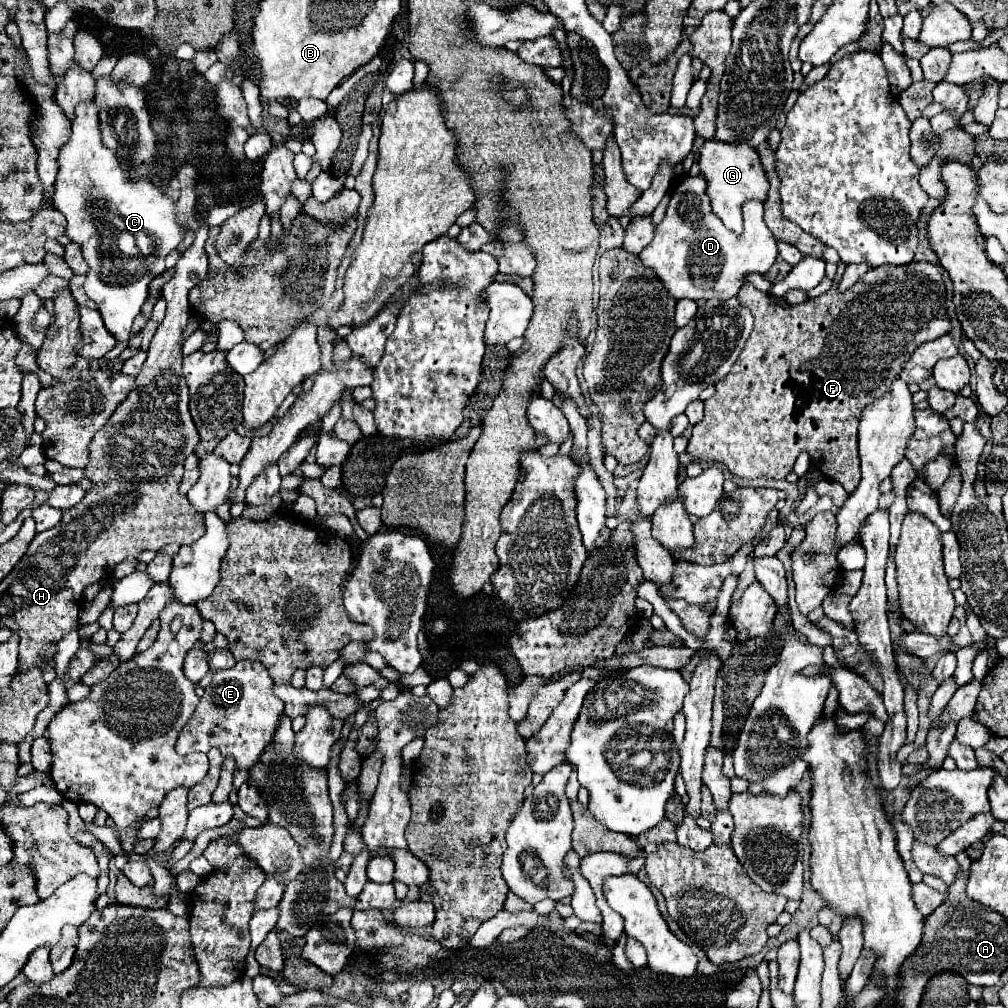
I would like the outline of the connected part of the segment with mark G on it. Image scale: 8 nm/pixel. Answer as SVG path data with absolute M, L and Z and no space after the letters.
M706 140L700 150L700 174L708 182L712 212L724 222L726 228L742 234L742 206L750 200L764 202L770 188L758 152L748 144L724 144L718 140Z

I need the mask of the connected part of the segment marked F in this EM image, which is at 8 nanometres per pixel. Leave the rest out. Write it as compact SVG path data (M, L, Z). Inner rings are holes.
M910 262L904 266L882 266L882 268L870 268L870 272L866 272L866 276L862 276L852 288L848 288L846 292L838 292L834 286L832 290L816 296L816 298L808 298L802 304L796 306L788 306L782 308L778 304L774 304L770 300L768 294L756 290L754 286L744 286L738 292L738 300L742 306L750 308L750 312L754 314L754 330L742 350L742 354L738 356L738 360L734 362L732 370L728 372L726 378L722 378L716 384L716 394L704 402L704 420L700 424L694 426L692 430L692 438L688 442L688 454L694 460L702 460L702 462L716 462L716 464L724 464L734 476L738 478L758 478L758 476L766 476L772 480L782 480L786 478L788 472L792 472L794 460L798 458L800 452L808 452L815 467L828 476L830 480L838 482L844 486L846 492L854 492L858 482L860 482L860 458L858 458L858 416L862 414L862 408L866 408L866 404L870 404L870 400L876 400L878 394L886 394L886 388L892 384L894 378L898 378L898 374L902 372L906 360L910 360L910 356L914 354L914 350L930 340L936 340L938 336L950 334L952 324L950 318L946 314L946 286L942 282L942 272L936 264L930 262ZM802 366L810 366L812 372L804 372L804 376L796 378L796 372Z

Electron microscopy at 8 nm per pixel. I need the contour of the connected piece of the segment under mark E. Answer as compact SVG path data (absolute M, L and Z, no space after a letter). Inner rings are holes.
M240 660L230 670L214 672L190 722L178 736L176 752L186 756L190 752L206 754L210 748L218 748L222 756L232 756L236 760L238 770L250 770L250 764L258 762L262 748L270 744L270 736L274 736L274 728L278 726L278 716L284 714L284 704L274 696L272 686L274 682L266 668L252 660Z

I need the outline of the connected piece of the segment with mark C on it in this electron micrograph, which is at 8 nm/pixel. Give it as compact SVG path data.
M82 102L76 108L76 118L72 122L72 134L70 140L60 150L60 172L54 186L52 202L56 210L60 210L66 220L68 228L66 234L72 242L82 246L84 260L88 262L90 270L86 274L84 290L90 300L98 304L98 310L104 318L106 330L122 344L130 340L132 324L136 316L140 314L142 304L148 298L148 284L154 276L162 274L166 270L164 258L178 248L178 244L184 240L184 234L188 232L186 226L178 224L176 220L176 200L172 200L164 190L154 186L148 180L126 180L128 166L118 160L114 152L102 146L100 136L100 124L98 124L98 106L94 102Z

